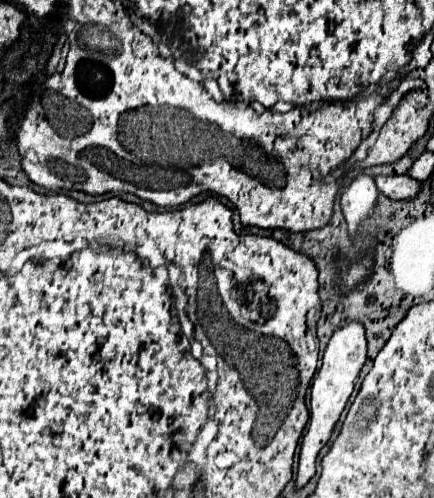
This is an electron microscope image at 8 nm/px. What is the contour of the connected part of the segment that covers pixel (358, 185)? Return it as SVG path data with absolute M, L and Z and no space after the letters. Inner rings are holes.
M360 174L356 176L340 194L340 208L342 214L348 222L350 228L350 236L354 236L358 224L372 216L374 208L376 208L376 198L378 198L378 188L374 184L372 176Z

